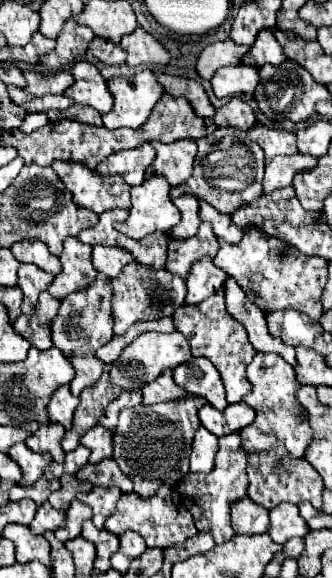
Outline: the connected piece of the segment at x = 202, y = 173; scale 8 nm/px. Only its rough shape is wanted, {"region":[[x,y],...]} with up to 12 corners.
{"region":[[247,133],[197,139],[193,175],[171,187],[221,213],[263,193],[265,155]]}

